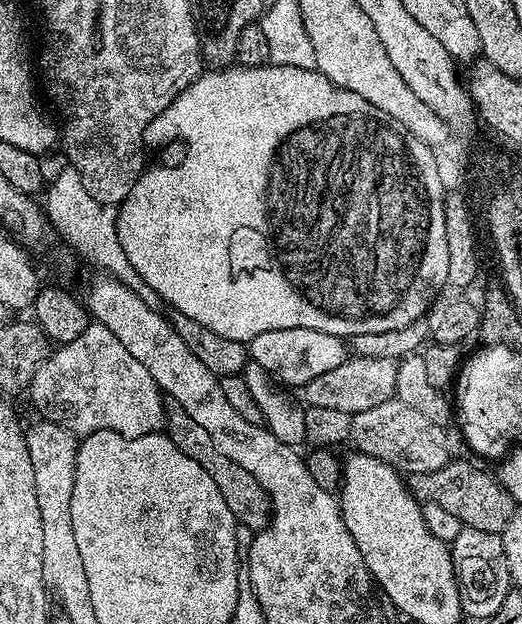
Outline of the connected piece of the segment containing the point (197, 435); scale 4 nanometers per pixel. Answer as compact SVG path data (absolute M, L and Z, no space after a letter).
M175 404L168 406L165 429L171 443L175 443L175 447L179 447L179 451L183 451L183 455L195 459L195 463L199 463L199 467L203 467L203 471L207 471L207 475L211 475L215 487L219 487L223 500L227 502L227 507L231 507L231 515L237 521L238 526L245 528L246 525L249 531L256 531L264 529L268 525L271 506L265 488L258 483L251 471L239 467L239 463L235 463L231 459L227 459L227 455L223 455L223 451L219 451L219 447L215 447L215 439L211 439L211 435L207 435L207 431L203 431L203 427L199 427L199 423L195 423L195 419L191 419L191 415L187 415L187 411L183 411L183 407Z

